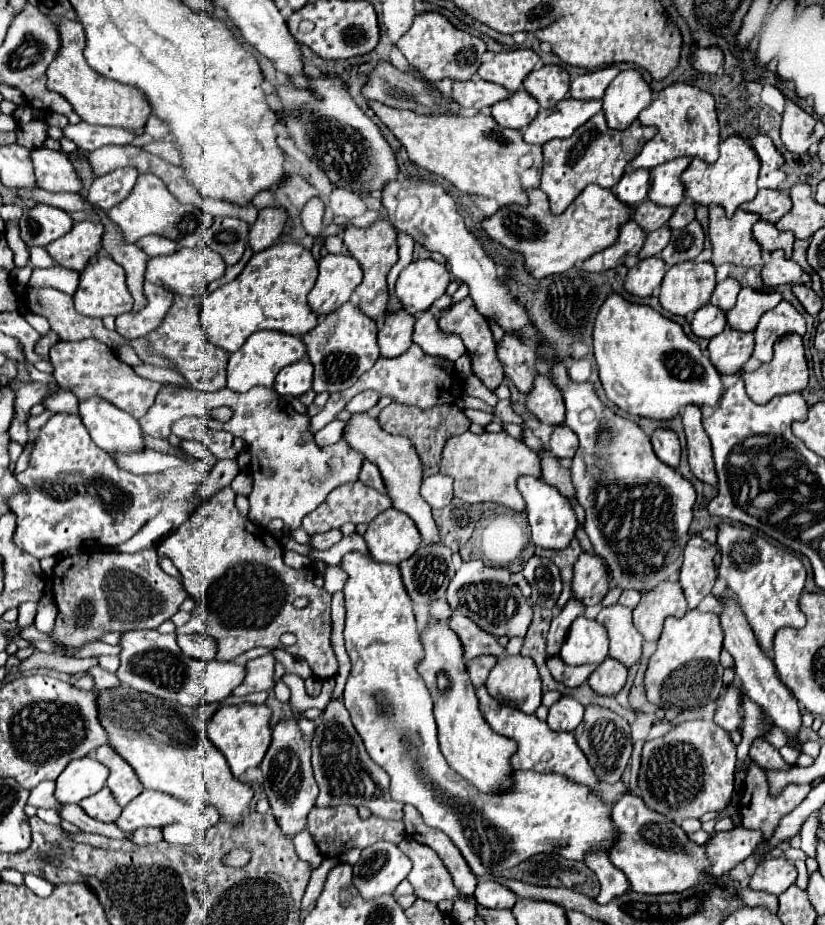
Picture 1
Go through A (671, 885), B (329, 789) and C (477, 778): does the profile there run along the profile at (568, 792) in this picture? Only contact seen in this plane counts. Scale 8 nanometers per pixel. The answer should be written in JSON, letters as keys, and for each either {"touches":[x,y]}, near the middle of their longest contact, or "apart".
{"A":{"touches":[613,826]},"B":{"touches":[369,755]},"C":{"touches":[426,686]}}

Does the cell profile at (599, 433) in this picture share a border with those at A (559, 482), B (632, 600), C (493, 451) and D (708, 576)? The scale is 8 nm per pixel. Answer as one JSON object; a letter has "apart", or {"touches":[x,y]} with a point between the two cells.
{"A":{"touches":[571,480]},"B":{"touches":[631,589]},"C":"apart","D":{"touches":[682,556]}}

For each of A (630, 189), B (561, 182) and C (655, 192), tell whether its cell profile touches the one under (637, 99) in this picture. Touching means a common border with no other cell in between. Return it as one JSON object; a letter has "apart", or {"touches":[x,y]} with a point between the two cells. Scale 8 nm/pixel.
{"A":"apart","B":{"touches":[616,128]},"C":"apart"}

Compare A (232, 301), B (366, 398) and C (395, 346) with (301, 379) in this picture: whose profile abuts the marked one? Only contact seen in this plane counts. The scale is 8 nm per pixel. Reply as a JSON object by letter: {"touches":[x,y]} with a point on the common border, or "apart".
{"A":"apart","B":"apart","C":"apart"}

